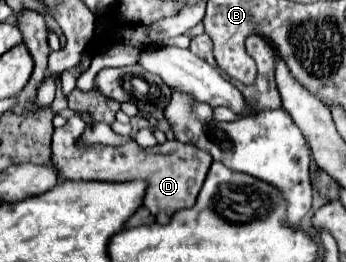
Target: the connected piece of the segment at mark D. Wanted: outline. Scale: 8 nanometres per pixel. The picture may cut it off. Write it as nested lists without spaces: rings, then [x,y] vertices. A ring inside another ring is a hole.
[[[80,116],[68,118],[62,128],[56,128],[52,138],[52,158],[50,166],[58,172],[58,180],[96,180],[96,182],[132,182],[142,180],[148,184],[144,206],[156,216],[158,224],[168,224],[168,220],[184,208],[192,208],[206,172],[212,164],[208,152],[182,142],[164,142],[154,148],[142,148],[136,142],[124,146],[76,146],[76,138],[84,130],[84,120]]]

